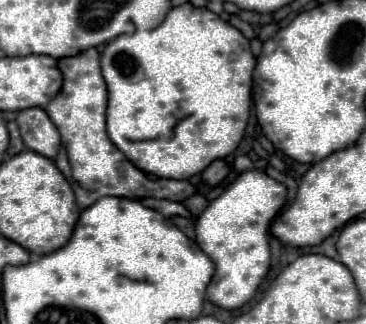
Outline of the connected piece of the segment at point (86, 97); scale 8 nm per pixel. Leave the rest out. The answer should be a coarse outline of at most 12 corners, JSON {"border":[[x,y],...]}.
{"border":[[100,55],[58,61],[46,113],[80,209],[100,197],[168,199],[190,181],[148,179],[106,133]]}

